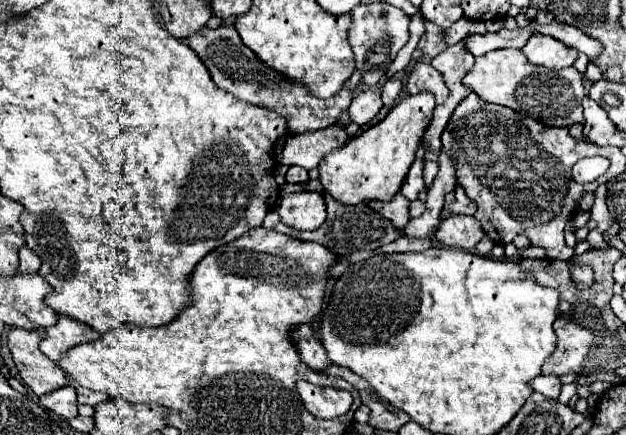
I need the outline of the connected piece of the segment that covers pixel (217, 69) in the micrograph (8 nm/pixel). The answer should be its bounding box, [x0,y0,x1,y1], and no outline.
[186,26,352,134]

